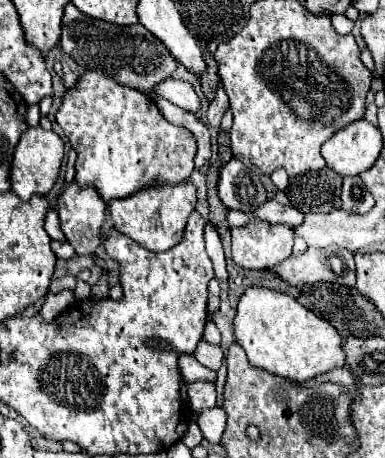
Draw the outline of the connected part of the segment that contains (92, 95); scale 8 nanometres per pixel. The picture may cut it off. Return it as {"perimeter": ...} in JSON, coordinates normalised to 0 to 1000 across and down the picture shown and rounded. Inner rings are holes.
{"perimeter":[[[226,153],[184,197],[169,197],[148,271],[200,328],[195,393],[205,406],[236,397],[273,441],[340,428],[408,393],[481,397],[501,376],[506,297],[486,279],[434,266],[371,201],[304,183],[257,157]]]}

